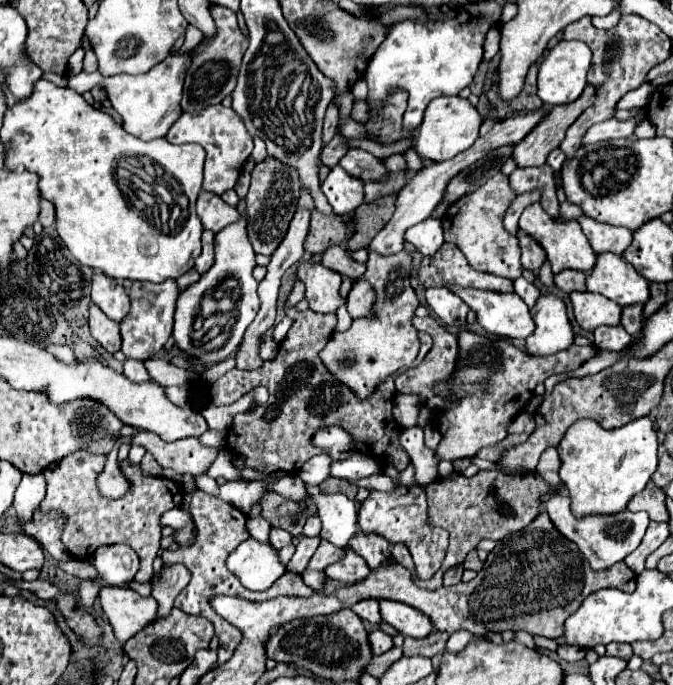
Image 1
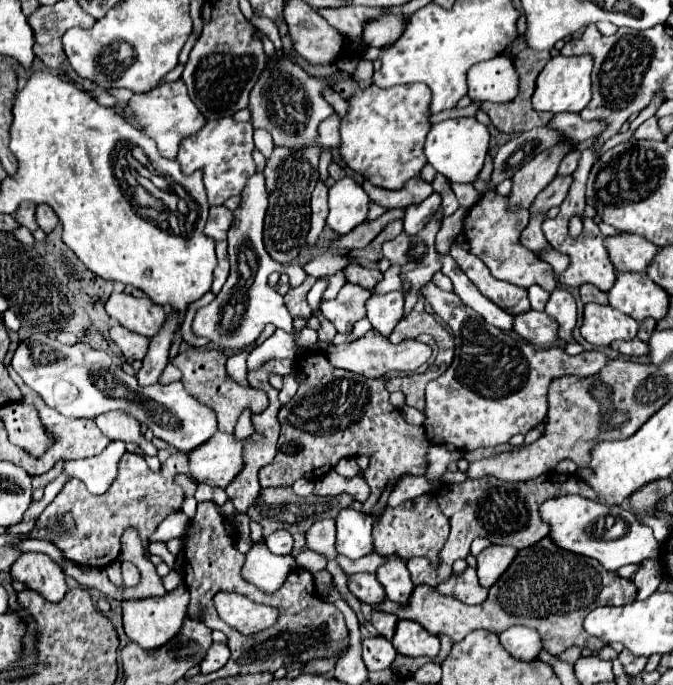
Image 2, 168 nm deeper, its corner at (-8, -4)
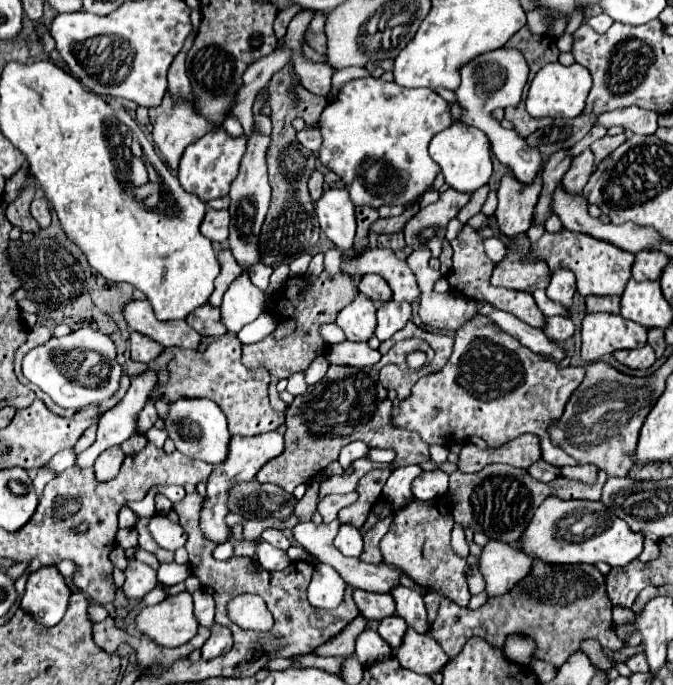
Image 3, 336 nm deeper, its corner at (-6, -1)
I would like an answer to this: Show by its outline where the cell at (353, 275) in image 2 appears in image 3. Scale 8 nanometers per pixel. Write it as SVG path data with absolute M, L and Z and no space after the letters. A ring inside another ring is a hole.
M366 274L360 282L360 292L364 296L368 296L372 302L392 300L392 292L390 292L388 282L384 282L384 278L380 278L378 274Z

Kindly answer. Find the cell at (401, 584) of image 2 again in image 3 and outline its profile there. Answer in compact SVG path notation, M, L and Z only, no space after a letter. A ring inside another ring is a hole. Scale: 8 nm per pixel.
M398 586L392 590L392 596L396 600L396 612L400 618L406 620L410 628L414 628L420 634L430 632L430 622L426 616L426 608L422 602L422 594L418 590L410 590L404 586Z

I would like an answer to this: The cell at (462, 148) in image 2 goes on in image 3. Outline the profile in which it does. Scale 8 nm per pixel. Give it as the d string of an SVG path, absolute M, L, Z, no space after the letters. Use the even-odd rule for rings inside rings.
M454 122L444 132L436 134L430 142L430 156L440 166L446 184L458 192L472 194L474 190L488 184L492 176L492 156L490 156L490 142L488 136L472 126L466 126L462 122Z

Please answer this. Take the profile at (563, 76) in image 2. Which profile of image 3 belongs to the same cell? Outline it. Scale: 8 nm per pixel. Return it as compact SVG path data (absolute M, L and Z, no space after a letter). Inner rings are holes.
M560 62L546 64L544 68L538 70L538 74L534 76L534 80L530 84L528 98L526 98L526 110L532 118L544 118L544 116L548 116L548 118L576 118L584 110L590 86L592 86L592 78L584 66L580 66L580 64L562 66Z

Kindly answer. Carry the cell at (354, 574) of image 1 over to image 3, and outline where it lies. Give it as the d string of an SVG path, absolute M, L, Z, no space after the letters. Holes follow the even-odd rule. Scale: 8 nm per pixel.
M354 590L354 602L362 616L368 620L382 620L396 614L396 602L390 594L370 594L364 590Z

